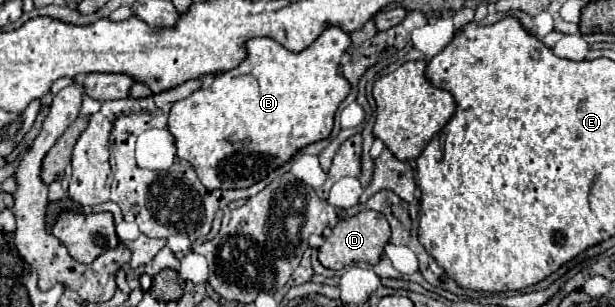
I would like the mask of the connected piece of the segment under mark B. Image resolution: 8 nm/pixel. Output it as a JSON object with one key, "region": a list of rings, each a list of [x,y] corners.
{"region":[[[327,28],[309,48],[295,54],[271,38],[253,38],[245,42],[247,58],[233,70],[215,76],[209,88],[193,92],[189,98],[173,104],[169,114],[169,132],[175,138],[177,156],[187,160],[199,180],[209,190],[249,188],[263,180],[269,170],[285,164],[301,148],[325,140],[331,134],[339,104],[349,94],[349,82],[339,76],[339,58],[349,48],[351,38],[341,28]]]}

